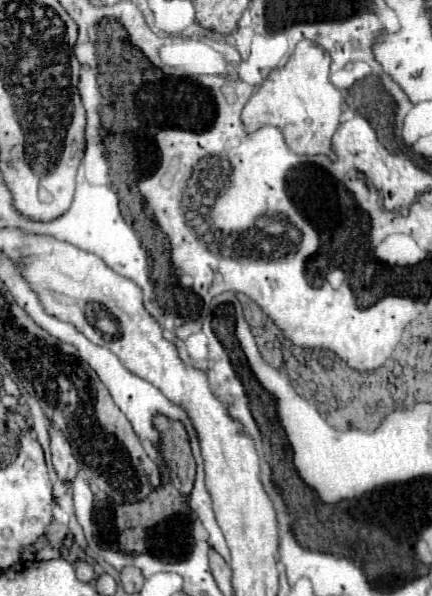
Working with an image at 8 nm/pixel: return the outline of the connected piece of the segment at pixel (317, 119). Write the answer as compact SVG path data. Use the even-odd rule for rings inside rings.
M301 40L283 68L269 74L263 86L243 108L243 124L247 132L253 132L265 124L281 128L289 148L297 154L327 154L335 156L331 138L339 130L339 118L343 112L343 92L329 80L329 52L311 40Z

